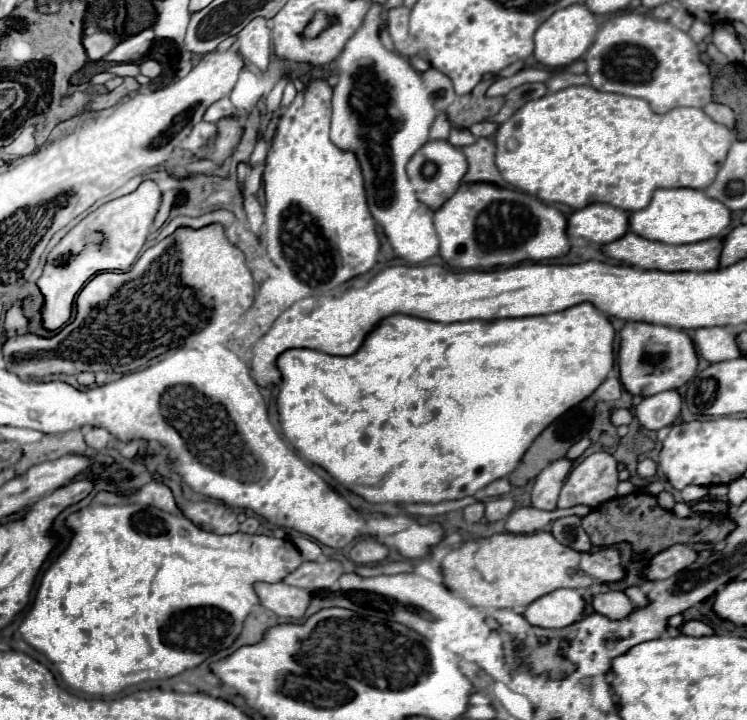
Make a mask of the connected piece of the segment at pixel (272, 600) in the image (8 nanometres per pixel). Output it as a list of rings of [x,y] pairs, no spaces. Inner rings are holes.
[[[284,581],[278,583],[254,583],[254,591],[260,599],[260,605],[274,611],[280,617],[302,619],[304,611],[310,603],[310,591],[286,585]]]

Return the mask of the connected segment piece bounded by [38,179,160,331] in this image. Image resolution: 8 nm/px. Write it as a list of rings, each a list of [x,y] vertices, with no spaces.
[[[144,181],[134,193],[104,203],[88,217],[84,217],[68,235],[50,251],[38,287],[46,297],[42,309],[44,327],[54,331],[68,323],[72,315],[72,303],[78,291],[98,271],[128,271],[138,259],[150,231],[150,223],[160,205],[160,189],[154,181]]]

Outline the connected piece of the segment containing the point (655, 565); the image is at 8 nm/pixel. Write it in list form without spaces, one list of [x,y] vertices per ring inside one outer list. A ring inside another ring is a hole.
[[[672,545],[652,557],[650,565],[644,569],[644,575],[648,581],[668,579],[692,565],[696,559],[698,551],[694,551],[690,545]]]

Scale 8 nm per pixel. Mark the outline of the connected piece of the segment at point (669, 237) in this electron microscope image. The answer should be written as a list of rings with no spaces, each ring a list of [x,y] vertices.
[[[658,189],[646,209],[628,213],[628,227],[632,233],[660,243],[684,245],[712,237],[720,237],[730,225],[730,211],[724,203],[710,199],[698,189]]]

